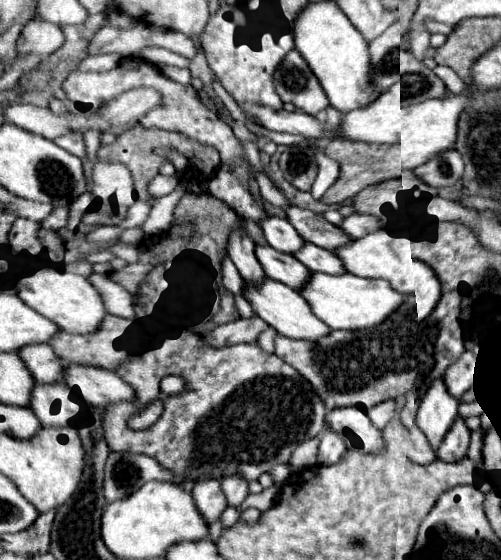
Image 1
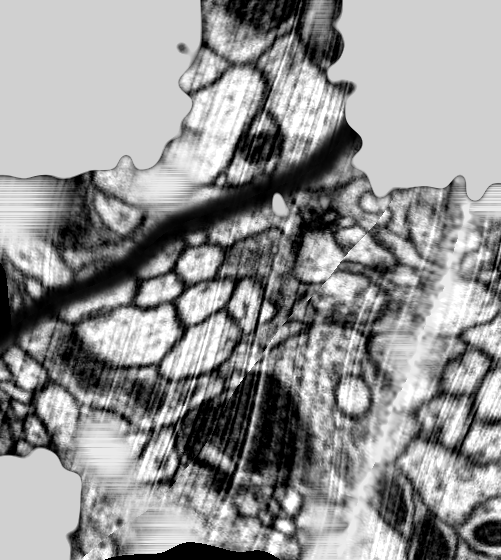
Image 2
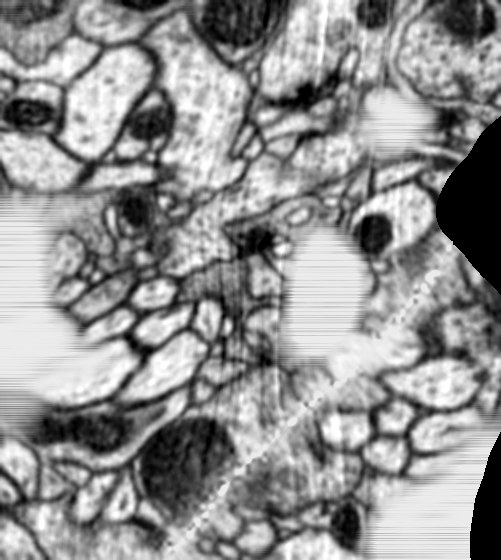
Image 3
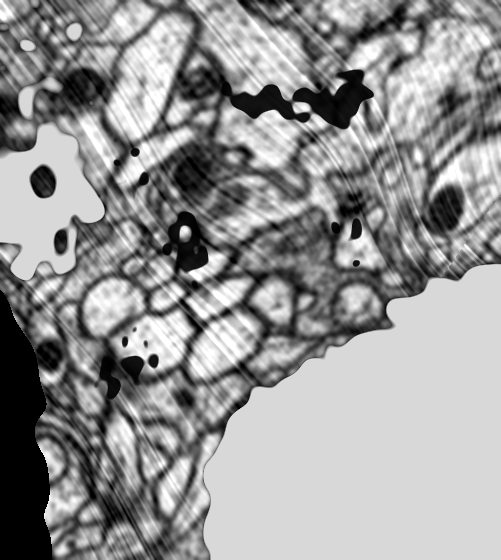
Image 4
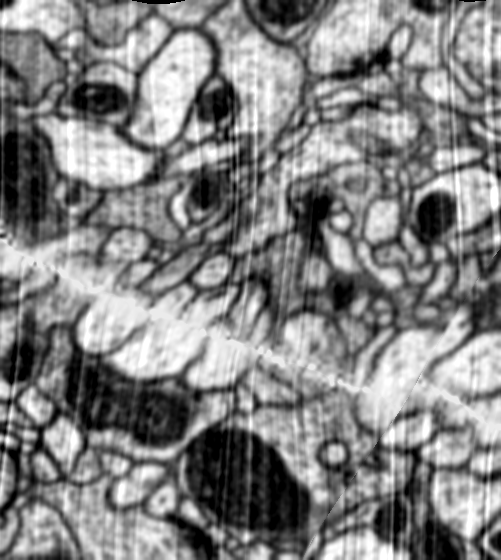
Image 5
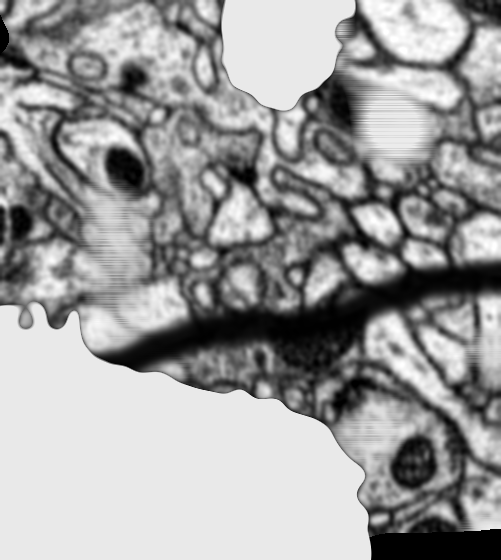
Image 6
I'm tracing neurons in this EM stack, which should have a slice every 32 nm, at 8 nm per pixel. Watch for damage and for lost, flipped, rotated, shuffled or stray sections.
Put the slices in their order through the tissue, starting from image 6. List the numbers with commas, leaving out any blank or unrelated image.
6, 4, 2, 3, 5, 1

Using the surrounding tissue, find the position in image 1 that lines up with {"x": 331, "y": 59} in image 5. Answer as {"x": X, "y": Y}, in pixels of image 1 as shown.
{"x": 178, "y": 13}

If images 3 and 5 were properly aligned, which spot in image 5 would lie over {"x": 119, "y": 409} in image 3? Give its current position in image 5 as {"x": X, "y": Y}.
{"x": 176, "y": 394}

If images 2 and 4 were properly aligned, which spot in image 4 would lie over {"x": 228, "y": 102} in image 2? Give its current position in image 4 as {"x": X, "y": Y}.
{"x": 164, "y": 43}

